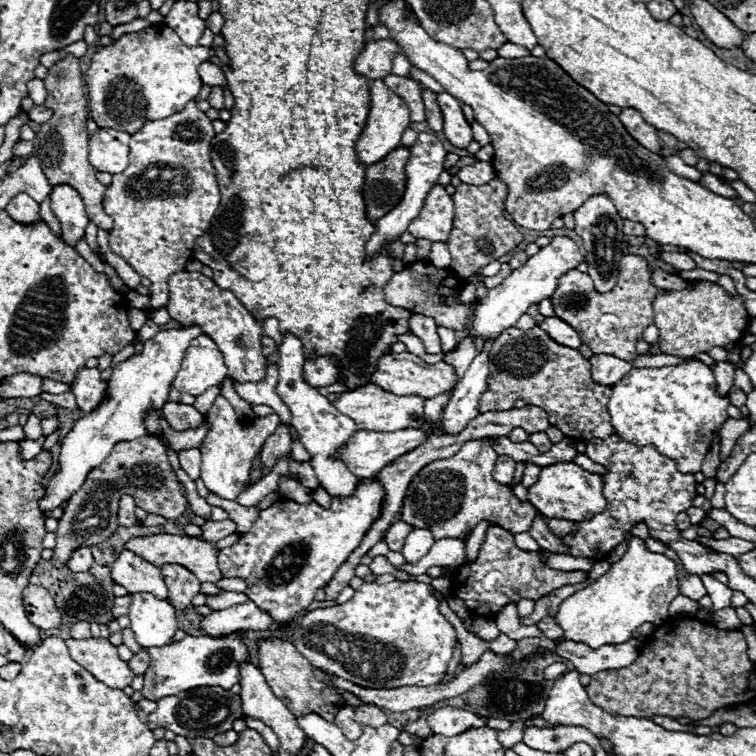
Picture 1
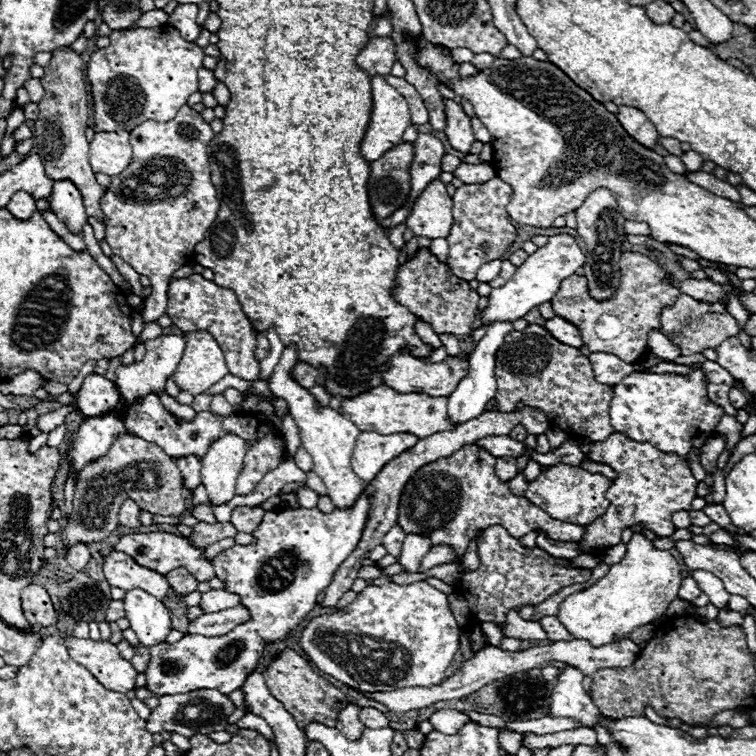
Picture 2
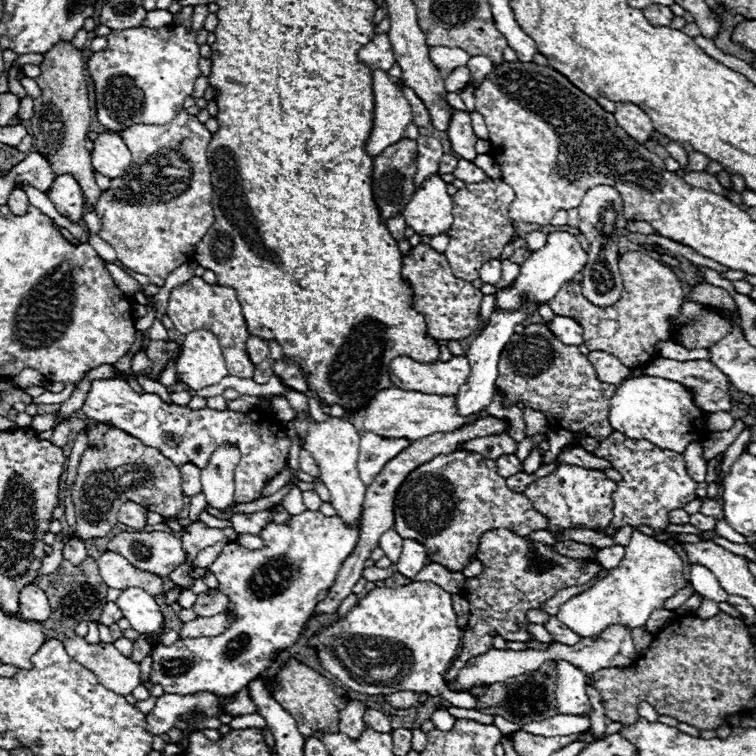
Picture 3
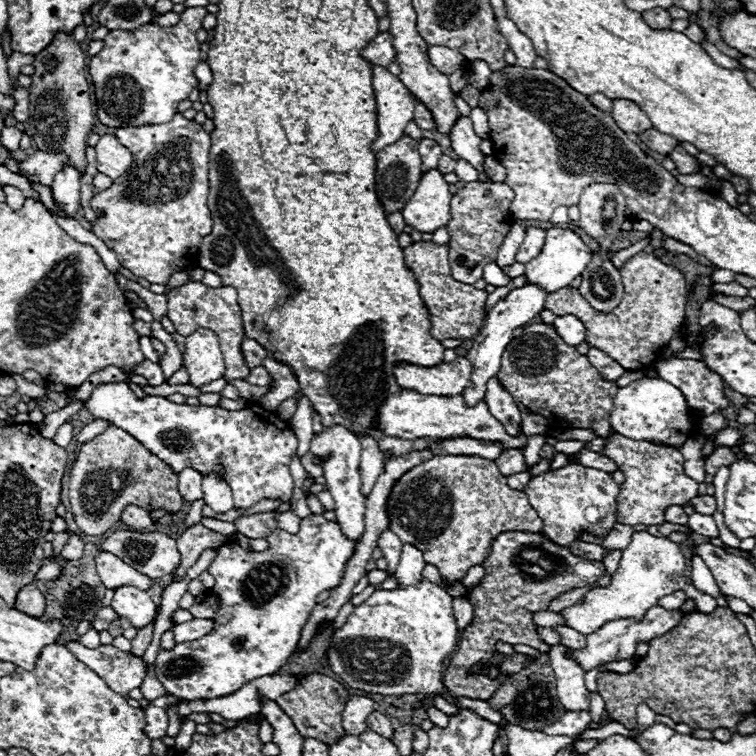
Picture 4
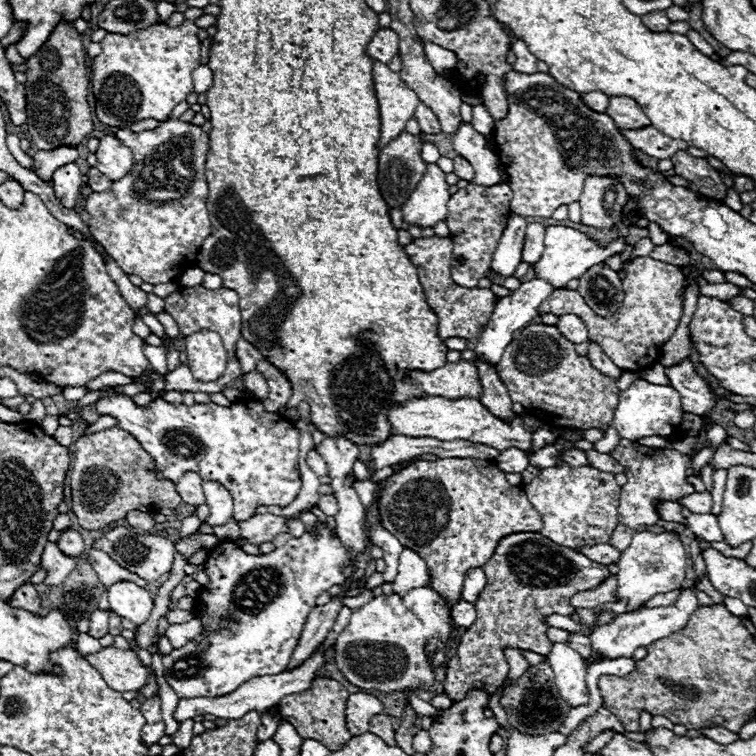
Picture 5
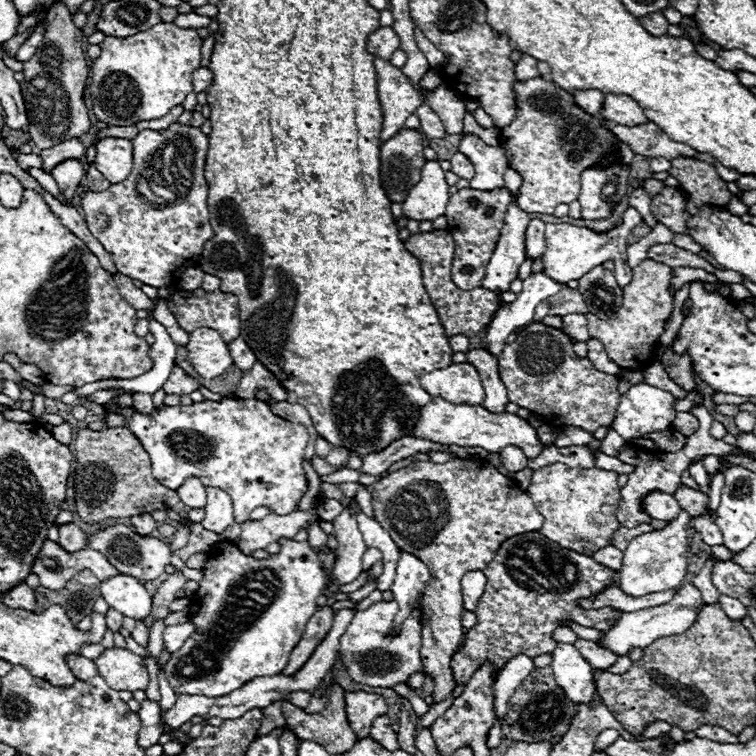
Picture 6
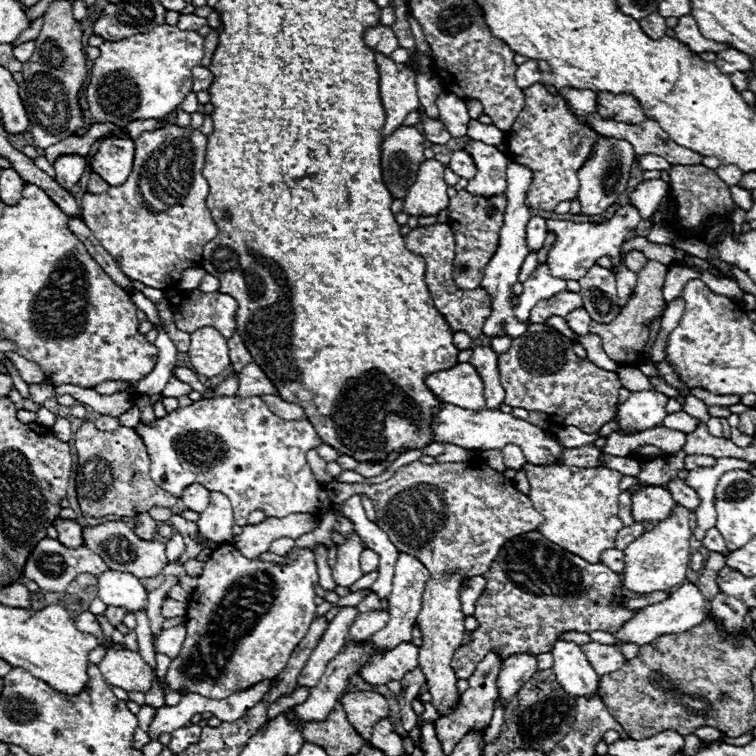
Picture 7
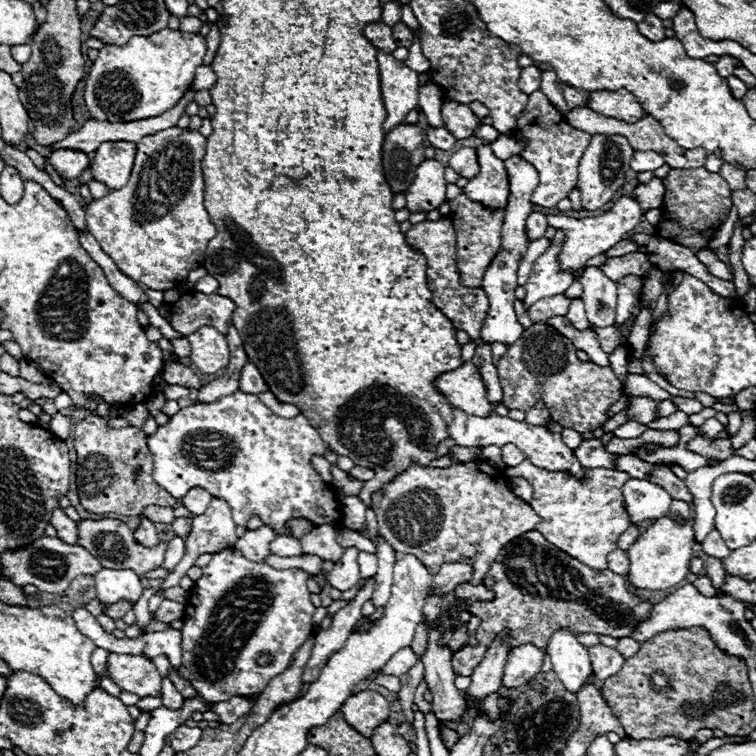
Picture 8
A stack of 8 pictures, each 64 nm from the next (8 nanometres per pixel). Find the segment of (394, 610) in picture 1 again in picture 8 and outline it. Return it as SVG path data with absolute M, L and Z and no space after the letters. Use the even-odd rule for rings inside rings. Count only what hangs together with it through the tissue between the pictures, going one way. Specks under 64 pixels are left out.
M402 648L402 652L396 652L396 654L388 660L388 664L380 670L380 674L384 672L384 674L400 676L400 674L408 672L414 664L416 664L416 656L414 656L414 652L412 652L410 648Z

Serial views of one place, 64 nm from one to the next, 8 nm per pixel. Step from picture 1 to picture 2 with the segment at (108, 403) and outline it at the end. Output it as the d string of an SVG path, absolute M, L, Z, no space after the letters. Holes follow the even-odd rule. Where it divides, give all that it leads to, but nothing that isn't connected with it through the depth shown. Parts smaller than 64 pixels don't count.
M160 336L156 340L148 340L144 342L146 346L146 354L144 354L144 360L142 362L134 362L130 366L120 366L116 370L116 384L120 388L120 394L126 402L134 402L136 396L148 396L148 394L154 394L154 390L164 390L164 382L168 376L174 374L178 362L180 362L180 356L184 352L184 338L182 336ZM108 414L108 416L96 416L96 418L86 418L78 430L78 434L72 440L72 448L68 450L68 460L76 460L76 470L80 472L80 468L84 468L84 464L88 460L94 460L102 454L106 454L106 450L112 444L114 434L130 434L124 424L122 418L118 418L116 414Z

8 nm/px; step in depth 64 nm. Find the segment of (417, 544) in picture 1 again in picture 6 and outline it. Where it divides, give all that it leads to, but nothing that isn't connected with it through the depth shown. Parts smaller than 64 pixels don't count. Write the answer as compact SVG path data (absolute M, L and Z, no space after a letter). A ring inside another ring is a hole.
M400 554L400 560L396 564L396 578L392 584L392 600L398 602L398 612L394 618L394 628L400 630L404 620L410 618L412 608L428 584L428 568L422 560L418 560L414 554Z

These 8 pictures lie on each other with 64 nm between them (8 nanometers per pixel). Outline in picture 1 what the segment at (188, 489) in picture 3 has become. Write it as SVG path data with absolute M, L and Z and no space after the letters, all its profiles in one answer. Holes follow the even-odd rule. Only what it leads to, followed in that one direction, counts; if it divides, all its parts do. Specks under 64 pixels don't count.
M190 450L190 452L180 452L178 454L180 468L190 476L190 480L200 478L200 450Z

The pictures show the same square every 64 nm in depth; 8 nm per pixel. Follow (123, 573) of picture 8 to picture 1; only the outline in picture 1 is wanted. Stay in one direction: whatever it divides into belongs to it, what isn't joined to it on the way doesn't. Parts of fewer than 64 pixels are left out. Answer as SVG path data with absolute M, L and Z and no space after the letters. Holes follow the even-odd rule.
M146 592L132 594L128 618L130 628L142 648L164 646L178 630L176 610L168 602L158 600Z

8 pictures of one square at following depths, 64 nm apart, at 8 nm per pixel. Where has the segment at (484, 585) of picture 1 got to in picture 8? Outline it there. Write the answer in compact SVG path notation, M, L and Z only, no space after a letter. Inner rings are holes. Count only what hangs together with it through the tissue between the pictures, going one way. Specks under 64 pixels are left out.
M536 530L514 538L510 544L506 544L506 548L502 548L502 552L498 554L498 560L492 564L490 572L486 574L484 584L494 592L494 600L492 602L476 602L470 610L474 616L478 616L482 620L480 628L476 630L478 644L462 648L452 658L454 672L462 674L462 676L470 676L474 672L474 668L484 658L494 636L498 636L498 632L502 632L504 628L510 630L512 648L526 644L526 642L534 642L538 648L546 648L548 638L560 628L570 628L572 632L582 632L582 634L594 632L594 634L606 634L612 638L626 638L632 634L634 624L648 618L650 610L652 610L652 602L638 598L630 590L628 580L624 576L614 574L610 570L594 572L592 568L586 568L586 564L566 556L566 552L562 552L560 548L554 548L554 544L546 542L544 536Z

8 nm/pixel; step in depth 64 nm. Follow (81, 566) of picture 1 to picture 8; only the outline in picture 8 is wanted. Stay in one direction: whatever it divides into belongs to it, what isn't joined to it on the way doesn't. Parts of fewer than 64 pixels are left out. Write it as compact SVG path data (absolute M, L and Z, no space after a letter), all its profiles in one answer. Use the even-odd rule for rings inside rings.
M56 508L52 518L50 518L50 524L56 528L58 532L58 538L60 540L66 540L68 544L76 544L76 538L78 538L78 528L76 528L76 522L70 520L62 508Z

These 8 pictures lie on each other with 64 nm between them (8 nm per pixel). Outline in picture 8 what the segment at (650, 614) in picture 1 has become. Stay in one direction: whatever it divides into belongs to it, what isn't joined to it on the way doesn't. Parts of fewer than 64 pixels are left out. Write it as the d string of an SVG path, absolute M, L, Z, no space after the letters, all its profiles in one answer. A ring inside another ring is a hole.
M674 498L668 514L654 520L654 524L646 532L642 532L638 540L628 548L628 556L630 556L628 580L636 588L648 588L648 590L666 590L676 586L688 574L694 542L696 540L694 540L692 508L688 502Z

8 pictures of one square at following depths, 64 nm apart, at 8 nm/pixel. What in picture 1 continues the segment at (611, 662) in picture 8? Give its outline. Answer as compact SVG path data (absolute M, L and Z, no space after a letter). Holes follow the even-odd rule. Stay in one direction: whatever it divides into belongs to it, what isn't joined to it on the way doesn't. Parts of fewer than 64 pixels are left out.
M540 620L538 622L538 628L542 630L542 634L550 640L560 640L562 638L562 630L560 626L554 622L554 620Z

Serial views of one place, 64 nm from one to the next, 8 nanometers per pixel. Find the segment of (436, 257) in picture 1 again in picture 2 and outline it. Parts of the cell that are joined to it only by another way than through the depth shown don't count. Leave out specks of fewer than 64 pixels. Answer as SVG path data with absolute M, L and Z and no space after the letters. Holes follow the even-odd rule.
M436 238L436 240L432 240L430 250L434 252L434 256L438 256L438 260L446 262L446 258L448 258L448 242L446 242L446 238Z

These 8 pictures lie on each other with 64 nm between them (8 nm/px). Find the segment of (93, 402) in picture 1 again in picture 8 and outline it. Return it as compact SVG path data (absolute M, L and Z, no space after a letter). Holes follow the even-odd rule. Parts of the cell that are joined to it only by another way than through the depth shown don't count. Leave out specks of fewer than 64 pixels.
M236 390L234 394L222 396L212 404L192 404L182 408L170 418L166 426L160 426L154 436L148 436L150 450L154 452L154 480L162 484L174 498L184 498L190 488L204 488L216 498L230 504L234 522L246 526L252 516L258 516L276 534L290 536L286 522L292 518L306 518L314 528L330 524L332 512L336 510L336 528L342 528L340 502L328 482L312 466L312 456L326 456L330 446L320 438L318 430L302 414L294 418L276 416L264 406L256 394Z

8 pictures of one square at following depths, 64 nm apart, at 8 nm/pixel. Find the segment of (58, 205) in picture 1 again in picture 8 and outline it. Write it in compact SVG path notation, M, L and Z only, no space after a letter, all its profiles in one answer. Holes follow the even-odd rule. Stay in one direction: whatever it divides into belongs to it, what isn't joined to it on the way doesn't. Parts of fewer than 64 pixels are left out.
M60 148L50 154L50 164L56 168L56 172L62 178L70 180L70 178L78 178L86 170L86 166L90 164L90 158L82 150Z

